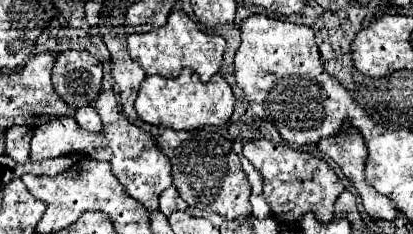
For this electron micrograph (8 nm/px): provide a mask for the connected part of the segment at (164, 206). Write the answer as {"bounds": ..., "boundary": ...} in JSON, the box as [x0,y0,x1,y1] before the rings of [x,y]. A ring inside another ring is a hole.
{"bounds":[159,186,189,216],"boundary":[[[169,186],[159,196],[159,210],[165,216],[169,216],[173,210],[189,210],[189,204],[179,196],[179,192],[177,192],[175,186]]]}

